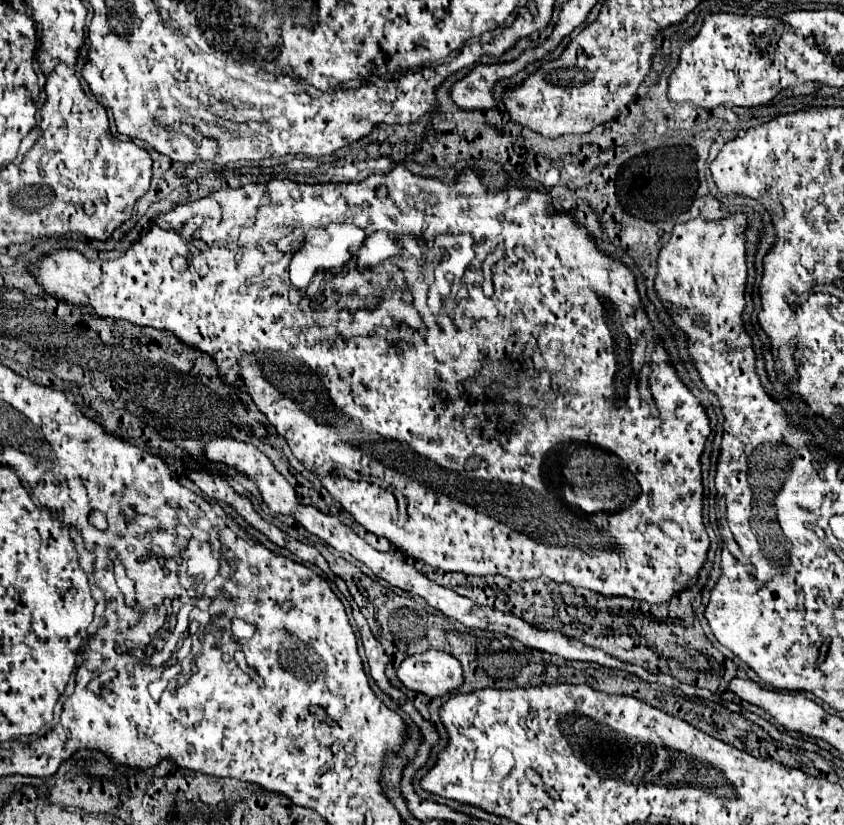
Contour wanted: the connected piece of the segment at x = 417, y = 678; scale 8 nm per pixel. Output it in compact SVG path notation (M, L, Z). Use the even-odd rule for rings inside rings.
M438 650L404 658L396 670L396 676L408 690L430 698L446 696L462 684L460 662L452 654Z

